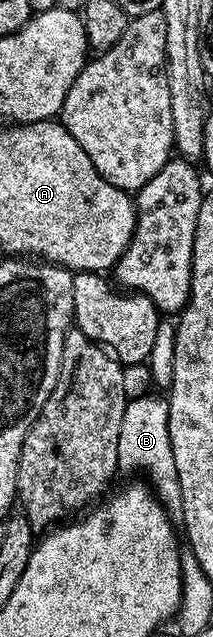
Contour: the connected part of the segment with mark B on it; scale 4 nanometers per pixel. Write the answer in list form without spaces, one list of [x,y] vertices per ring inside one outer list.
[[[150,394],[133,400],[128,399],[125,403],[122,429],[119,432],[117,467],[122,473],[141,468],[150,480],[148,483],[154,495],[166,511],[177,514],[182,508],[182,494],[176,473],[175,456],[171,449],[169,418],[169,402],[162,395],[159,397]]]

